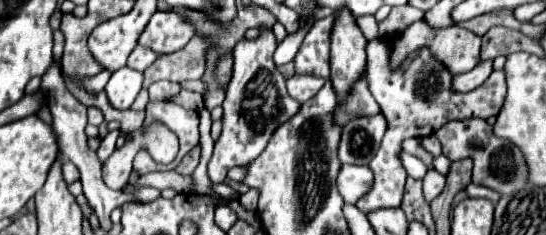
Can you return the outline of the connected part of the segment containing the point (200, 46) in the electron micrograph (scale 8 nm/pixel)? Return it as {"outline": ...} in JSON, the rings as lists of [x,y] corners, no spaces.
{"outline":[[[203,34],[193,36],[179,52],[159,56],[147,70],[143,88],[149,88],[157,80],[183,82],[199,80],[205,72],[205,52],[211,48],[209,40]]]}

